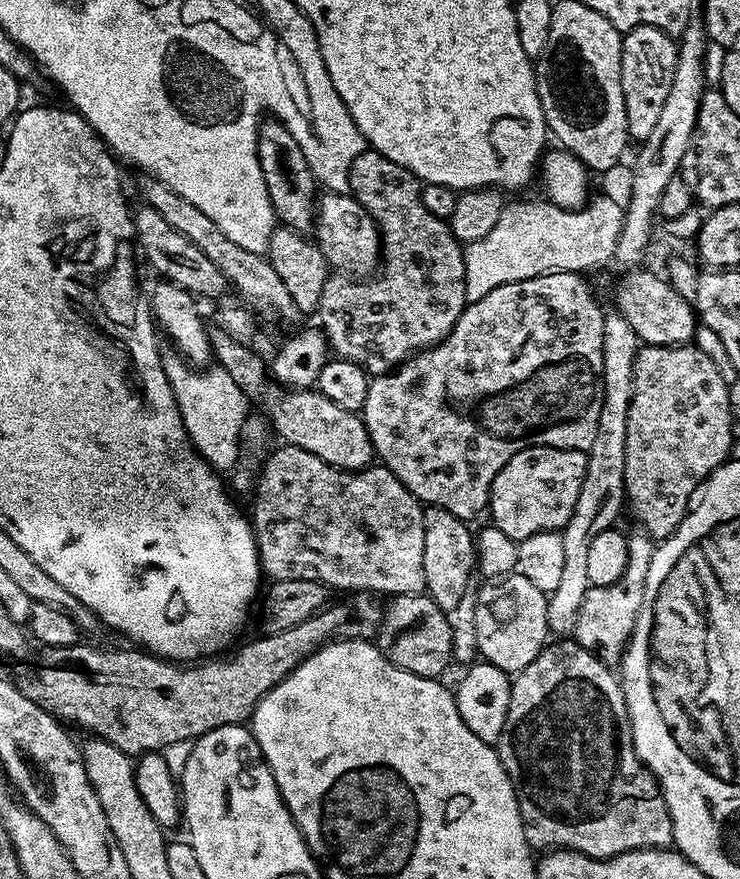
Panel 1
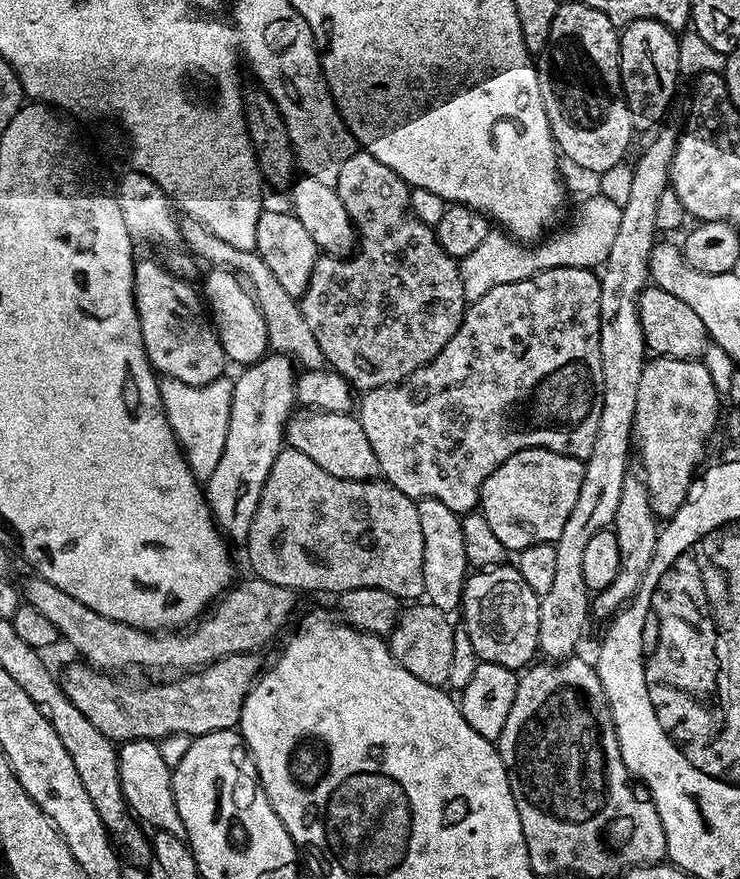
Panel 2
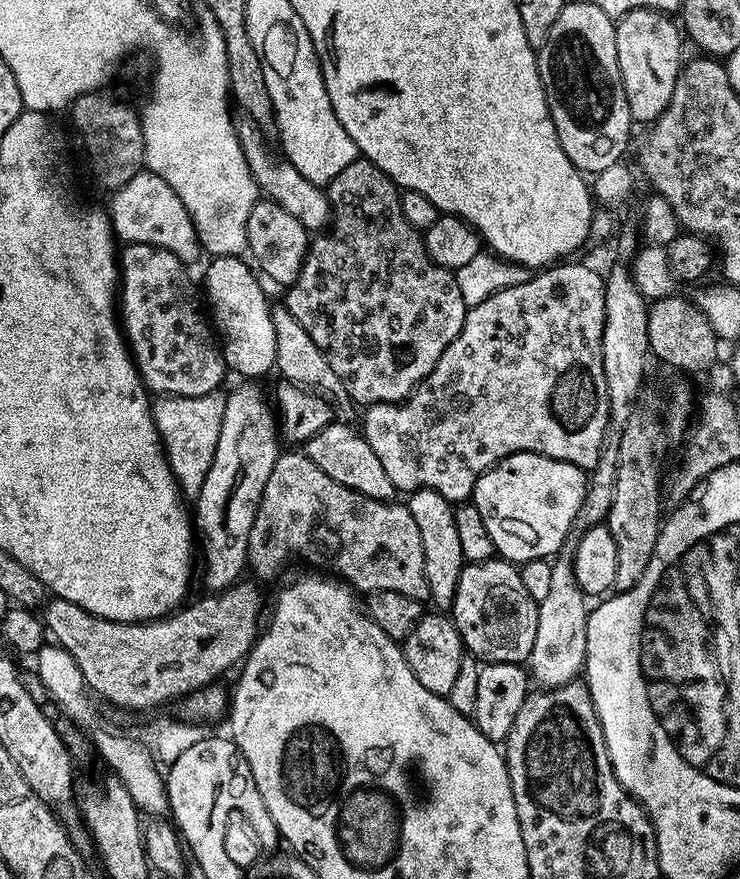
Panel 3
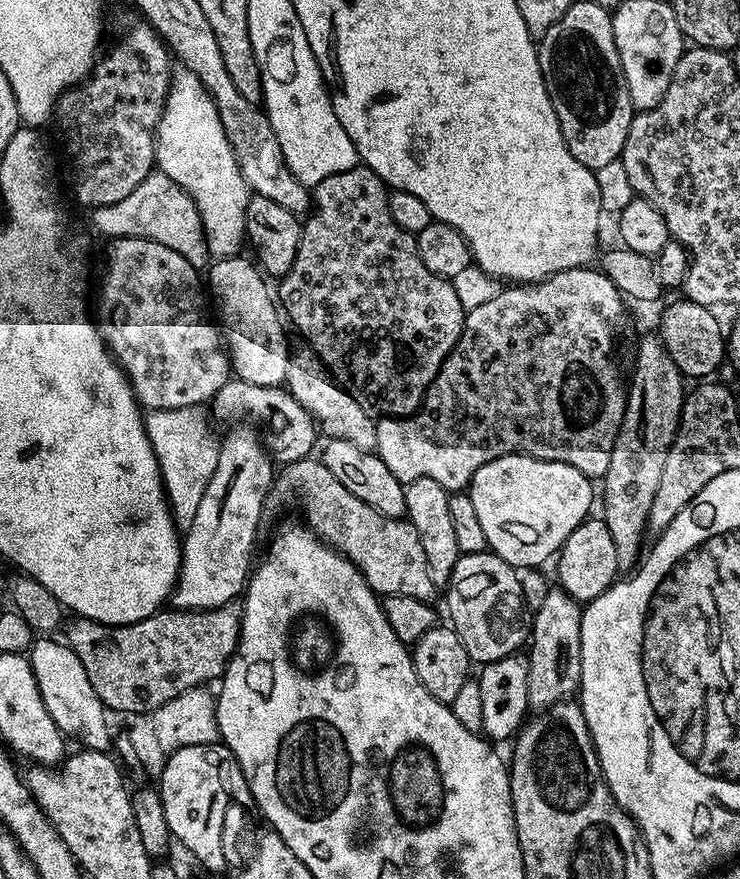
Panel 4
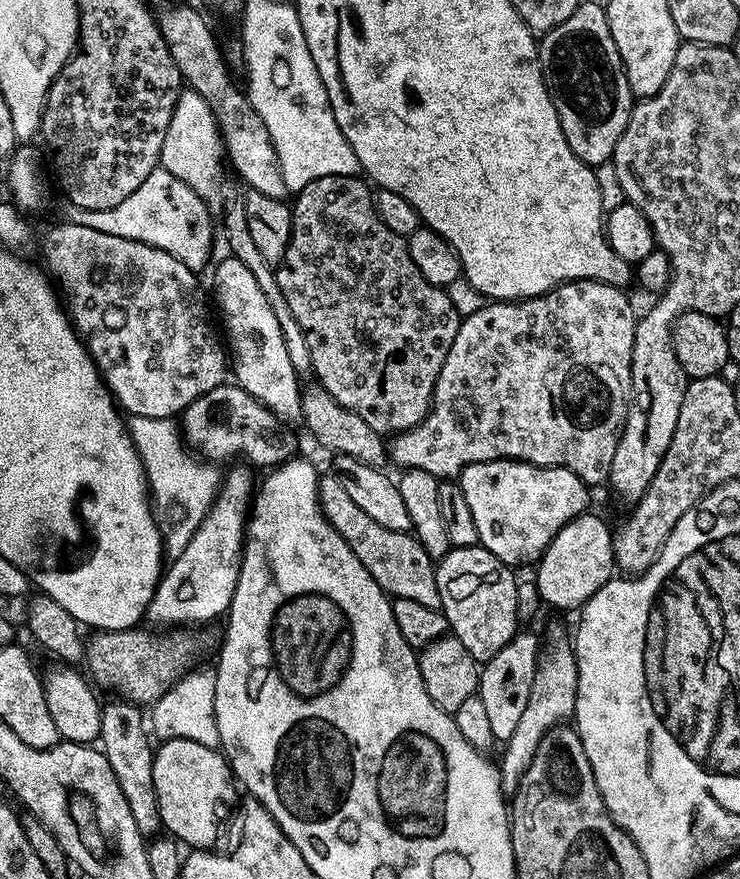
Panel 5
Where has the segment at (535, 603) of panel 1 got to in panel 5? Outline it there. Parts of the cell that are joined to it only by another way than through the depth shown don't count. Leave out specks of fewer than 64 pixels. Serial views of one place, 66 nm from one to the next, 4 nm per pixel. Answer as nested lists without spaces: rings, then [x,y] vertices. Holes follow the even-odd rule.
[[[482,546],[475,548],[449,548],[444,557],[435,565],[436,581],[438,582],[438,594],[440,595],[440,611],[448,620],[448,627],[451,635],[458,638],[458,642],[462,642],[462,646],[466,646],[466,650],[470,650],[470,654],[477,662],[487,662],[490,658],[494,658],[494,654],[498,654],[498,650],[502,650],[502,646],[506,646],[518,634],[518,621],[516,611],[518,610],[518,576],[515,576],[513,569],[509,565],[503,564],[498,557],[490,554],[490,550],[486,550]]]

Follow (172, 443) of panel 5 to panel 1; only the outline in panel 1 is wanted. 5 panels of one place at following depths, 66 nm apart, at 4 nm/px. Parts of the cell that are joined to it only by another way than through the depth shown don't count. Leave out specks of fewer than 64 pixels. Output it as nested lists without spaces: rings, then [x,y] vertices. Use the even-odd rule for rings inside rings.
[[[174,354],[165,359],[164,369],[192,447],[211,468],[235,469],[236,459],[240,452],[242,453],[240,429],[250,415],[250,401],[238,386],[238,382],[234,382],[234,378],[230,378],[224,368],[208,366],[197,370]]]

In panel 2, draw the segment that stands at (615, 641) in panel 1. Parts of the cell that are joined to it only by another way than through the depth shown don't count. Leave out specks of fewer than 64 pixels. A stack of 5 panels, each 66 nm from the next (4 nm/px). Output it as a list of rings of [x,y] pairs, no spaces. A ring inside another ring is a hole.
[[[629,474],[622,482],[618,514],[614,521],[614,531],[618,538],[618,550],[620,551],[618,575],[615,576],[614,582],[610,582],[610,586],[606,586],[602,591],[595,593],[590,604],[590,612],[593,617],[611,618],[625,604],[631,604],[636,592],[644,584],[646,570],[650,570],[650,562],[654,562],[654,550],[658,546],[660,528],[657,517],[652,514],[650,494],[646,490],[643,479],[639,475],[635,475]]]

